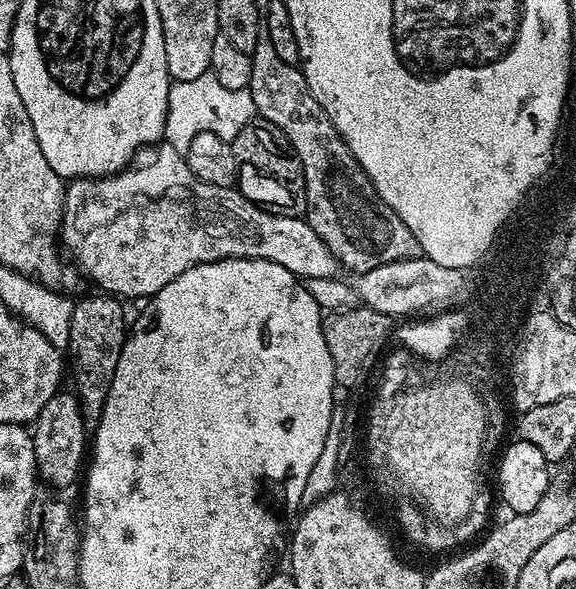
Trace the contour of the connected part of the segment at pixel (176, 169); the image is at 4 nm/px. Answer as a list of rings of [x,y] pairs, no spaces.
[[[157,143],[149,148],[141,149],[129,168],[122,169],[119,173],[112,173],[109,177],[78,177],[69,180],[64,195],[64,213],[60,216],[58,241],[66,253],[66,248],[68,248],[67,256],[70,258],[71,264],[75,265],[87,280],[89,277],[100,288],[97,290],[108,295],[115,295],[120,299],[153,297],[155,293],[162,291],[162,287],[166,287],[166,283],[178,279],[178,275],[182,275],[182,271],[190,271],[190,267],[195,265],[226,259],[264,259],[270,263],[278,263],[278,267],[286,267],[286,271],[290,271],[295,277],[301,279],[336,277],[342,269],[334,259],[334,255],[330,255],[330,249],[326,247],[326,243],[322,243],[322,239],[318,239],[318,235],[314,235],[314,231],[308,226],[308,222],[303,216],[269,211],[267,208],[257,205],[255,201],[247,201],[235,188],[227,189],[226,187],[214,187],[214,183],[202,183],[194,175],[194,171],[190,171],[185,154],[167,143]]]

